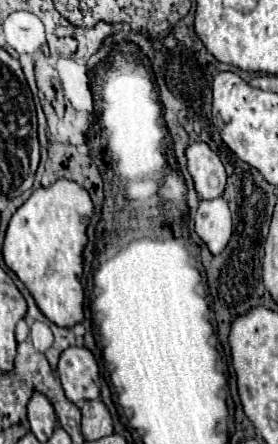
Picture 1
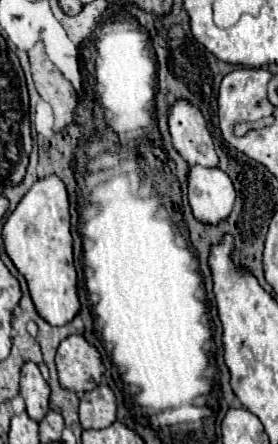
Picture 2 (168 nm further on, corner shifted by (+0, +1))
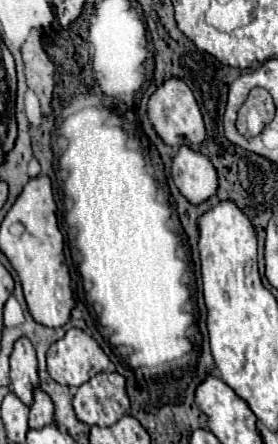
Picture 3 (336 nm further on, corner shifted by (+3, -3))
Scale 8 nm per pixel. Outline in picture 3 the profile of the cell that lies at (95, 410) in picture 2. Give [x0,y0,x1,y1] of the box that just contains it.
[73,372,129,428]

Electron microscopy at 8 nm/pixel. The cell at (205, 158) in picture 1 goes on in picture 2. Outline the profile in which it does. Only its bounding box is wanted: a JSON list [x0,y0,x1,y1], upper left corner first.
[168,100,218,166]

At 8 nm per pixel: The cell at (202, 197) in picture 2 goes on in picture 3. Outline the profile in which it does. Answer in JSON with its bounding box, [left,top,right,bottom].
[171,148,219,204]

